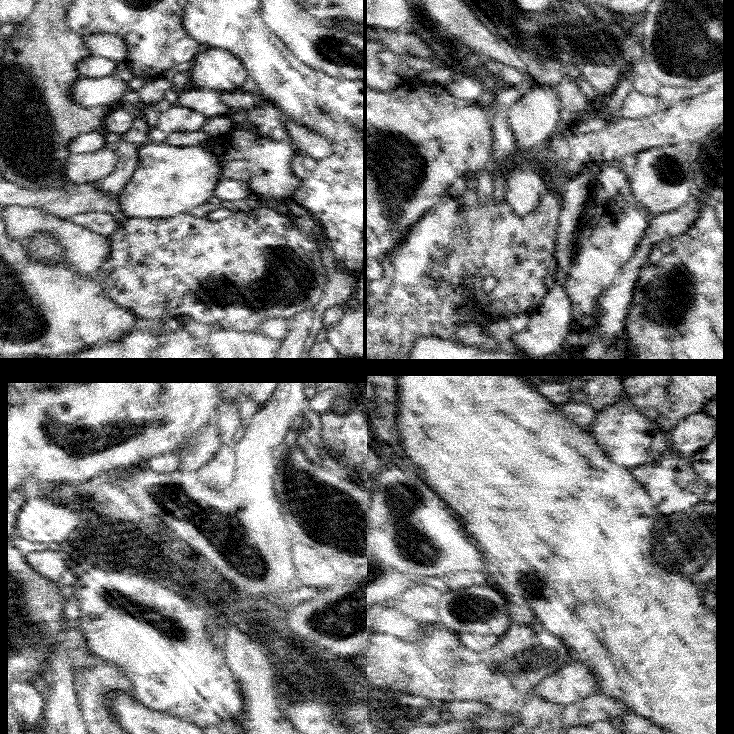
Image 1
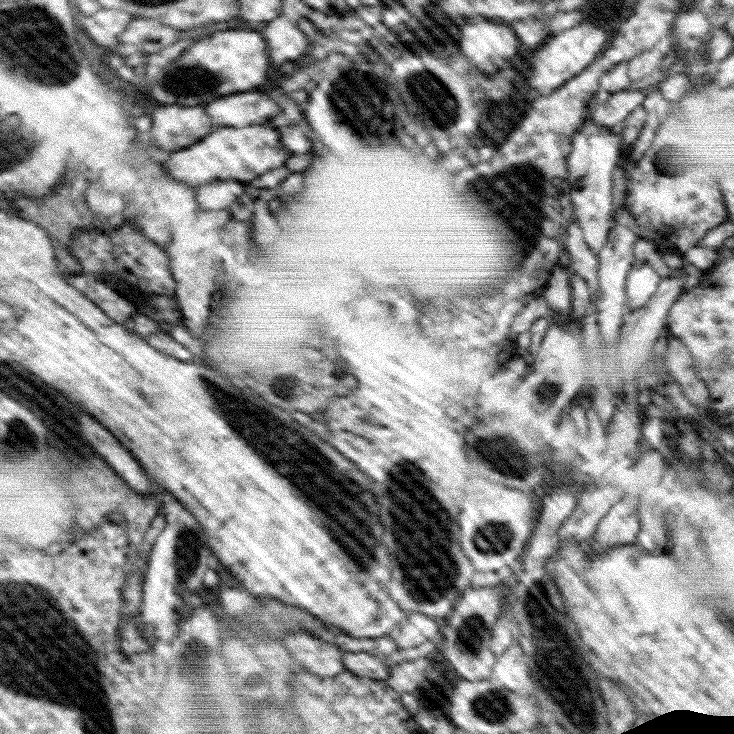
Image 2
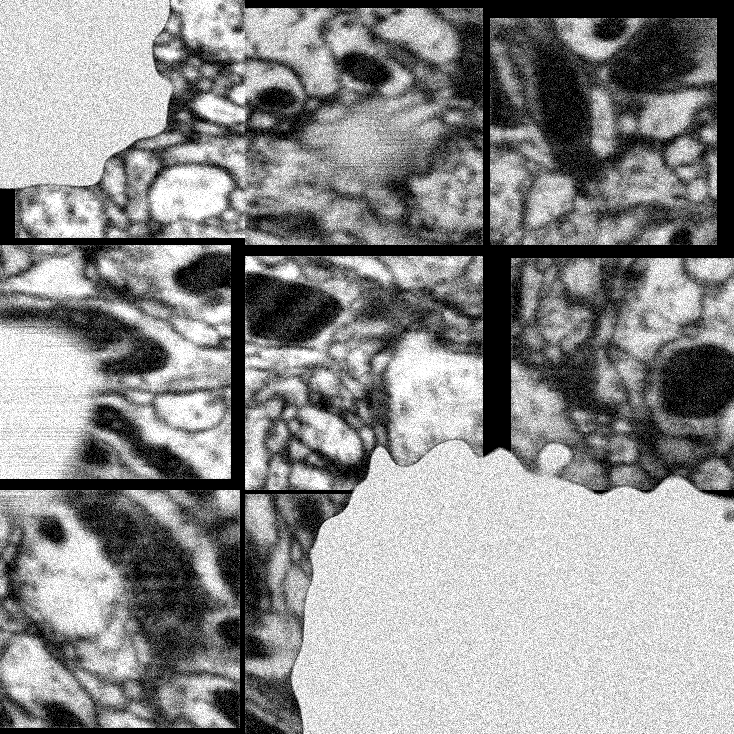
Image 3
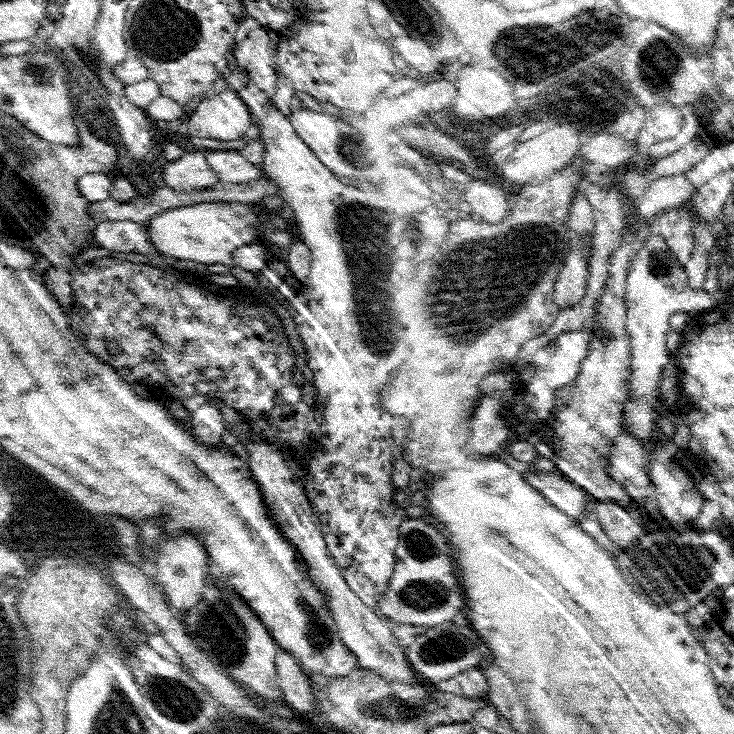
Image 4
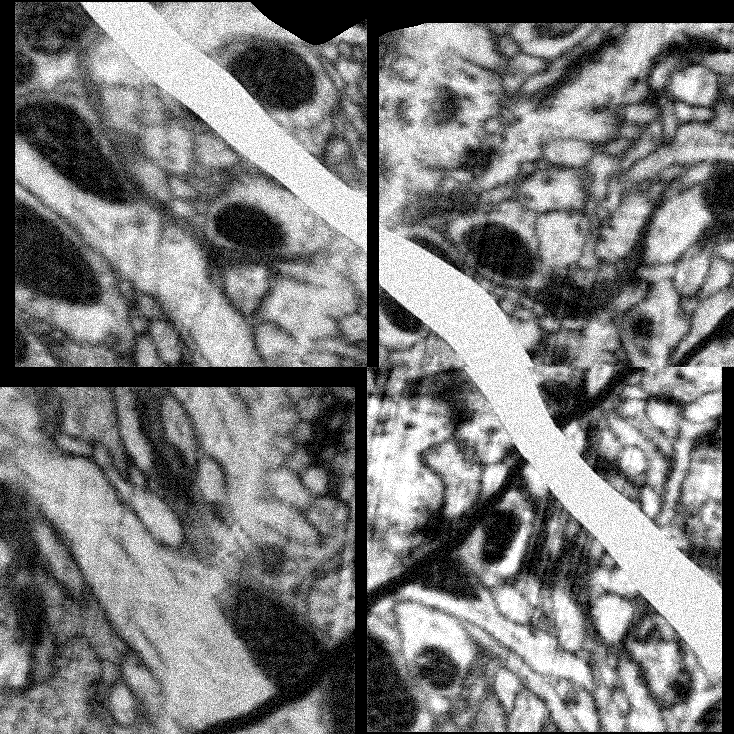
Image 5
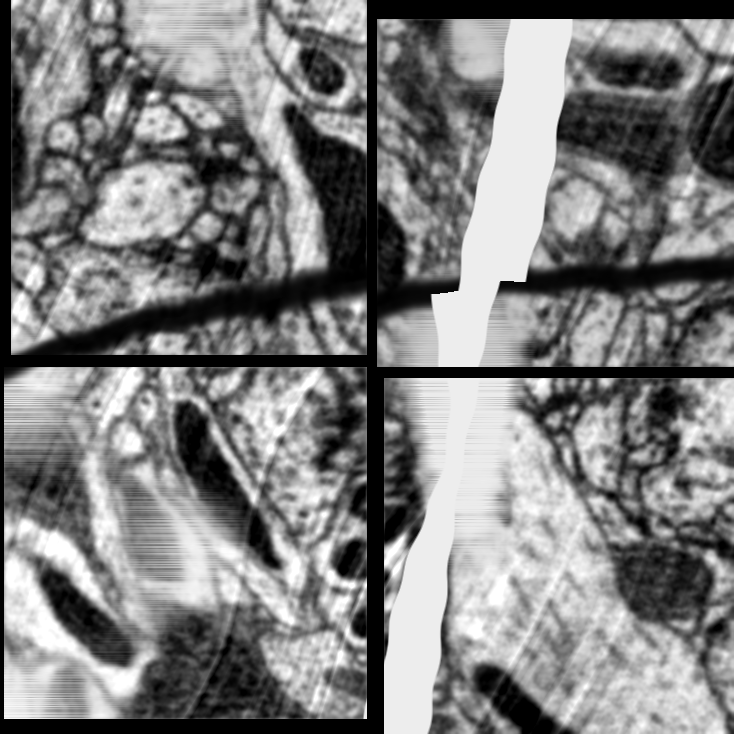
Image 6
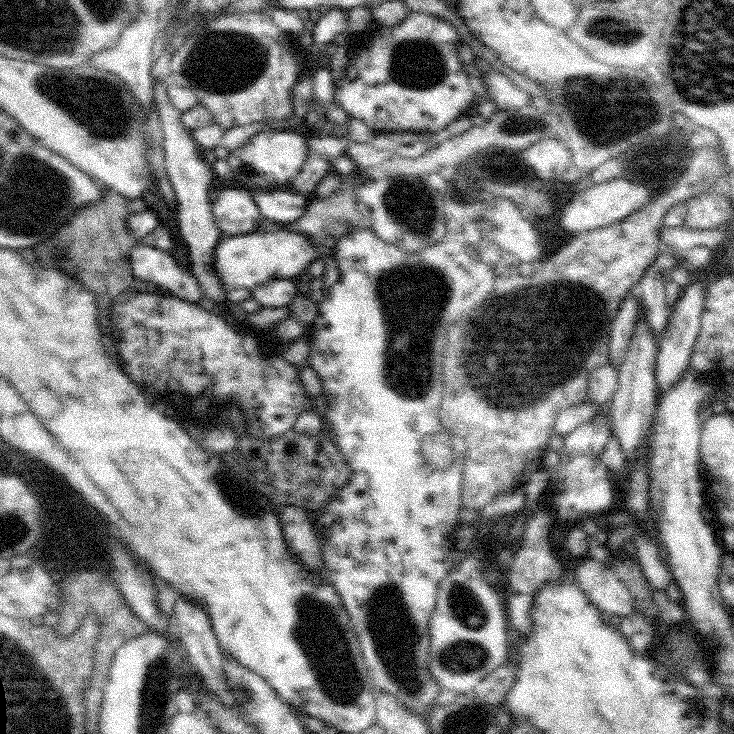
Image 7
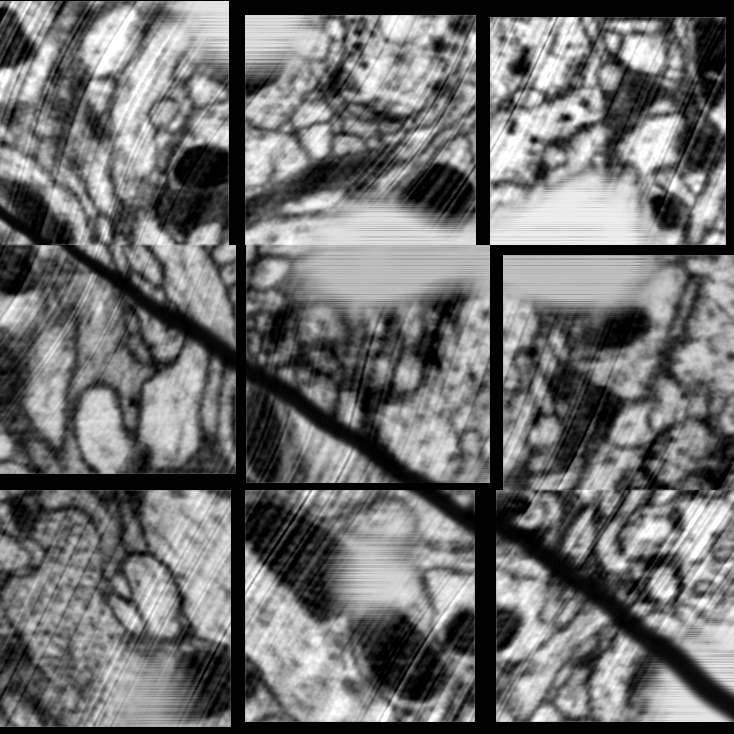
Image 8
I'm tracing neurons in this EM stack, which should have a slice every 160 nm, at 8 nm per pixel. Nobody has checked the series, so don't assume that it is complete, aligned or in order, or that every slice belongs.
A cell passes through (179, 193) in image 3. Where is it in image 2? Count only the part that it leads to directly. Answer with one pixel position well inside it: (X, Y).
(243, 153)

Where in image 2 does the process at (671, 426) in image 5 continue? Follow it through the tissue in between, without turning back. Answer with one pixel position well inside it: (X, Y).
(641, 284)

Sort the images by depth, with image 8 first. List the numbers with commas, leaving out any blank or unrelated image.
8, 5, 2, 7, 4, 6, 1, 3

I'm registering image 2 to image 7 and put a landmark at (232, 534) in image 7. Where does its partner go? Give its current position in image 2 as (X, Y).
(226, 430)

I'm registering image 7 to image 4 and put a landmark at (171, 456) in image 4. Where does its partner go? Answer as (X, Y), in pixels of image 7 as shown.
(187, 484)

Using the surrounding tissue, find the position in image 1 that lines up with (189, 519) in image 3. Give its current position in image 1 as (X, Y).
(220, 554)

